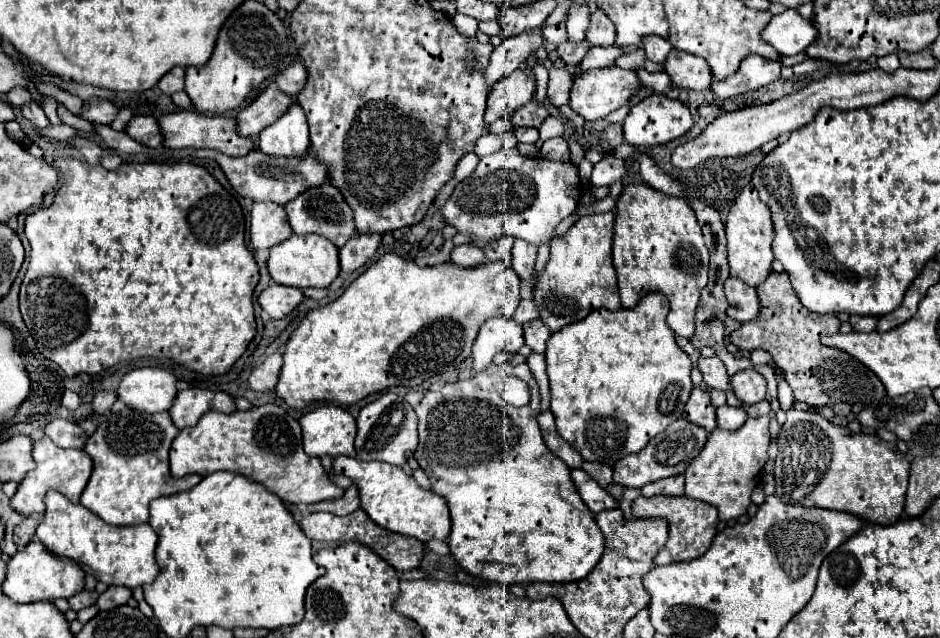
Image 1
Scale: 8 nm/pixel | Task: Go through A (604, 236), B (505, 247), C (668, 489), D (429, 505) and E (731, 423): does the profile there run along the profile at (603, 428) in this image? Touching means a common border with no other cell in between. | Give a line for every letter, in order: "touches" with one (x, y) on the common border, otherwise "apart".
A: touches (586, 316)
B: apart
C: apart
D: apart
E: apart

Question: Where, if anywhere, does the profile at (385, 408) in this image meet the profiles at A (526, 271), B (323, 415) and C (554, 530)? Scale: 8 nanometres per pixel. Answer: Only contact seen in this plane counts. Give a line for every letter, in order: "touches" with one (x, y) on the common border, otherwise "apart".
A: apart
B: touches (356, 426)
C: touches (417, 431)

